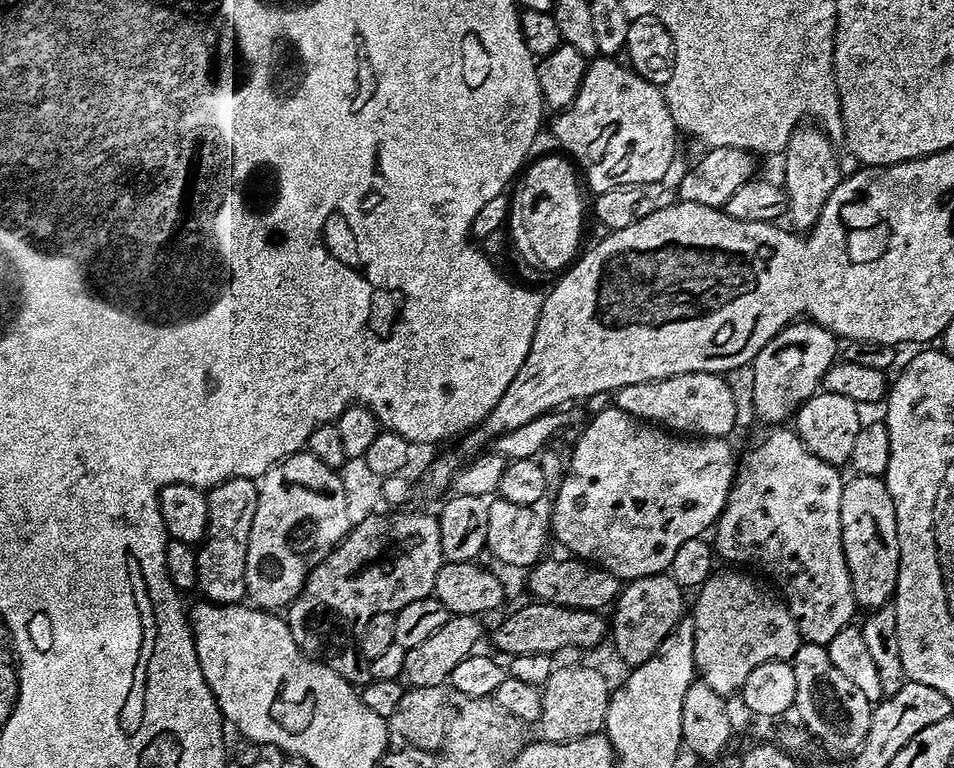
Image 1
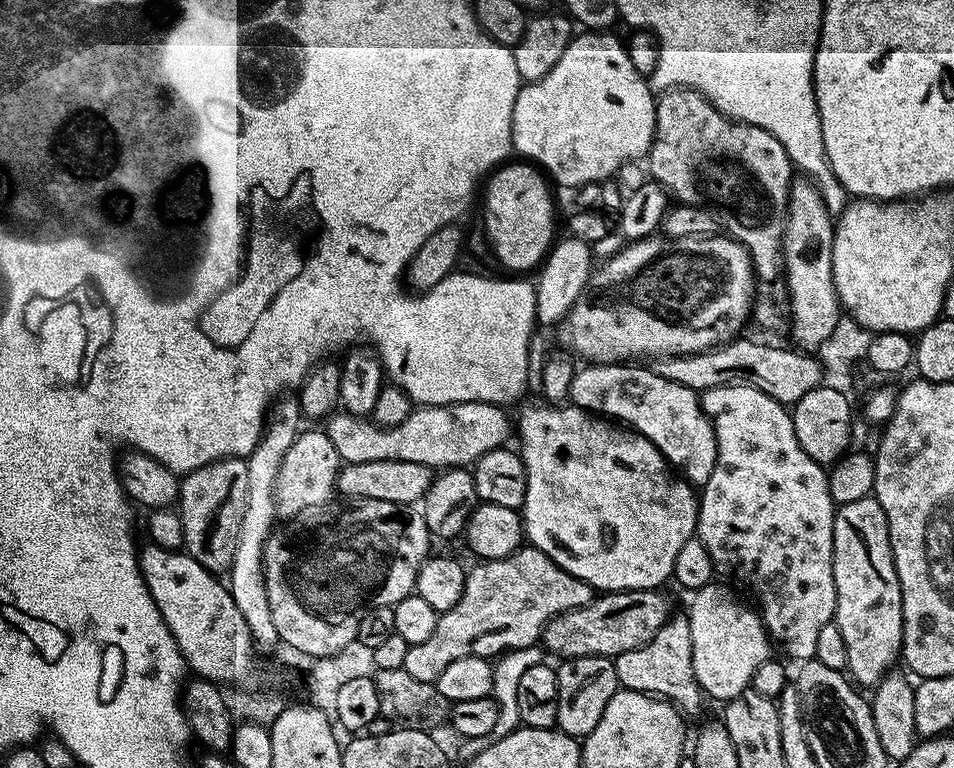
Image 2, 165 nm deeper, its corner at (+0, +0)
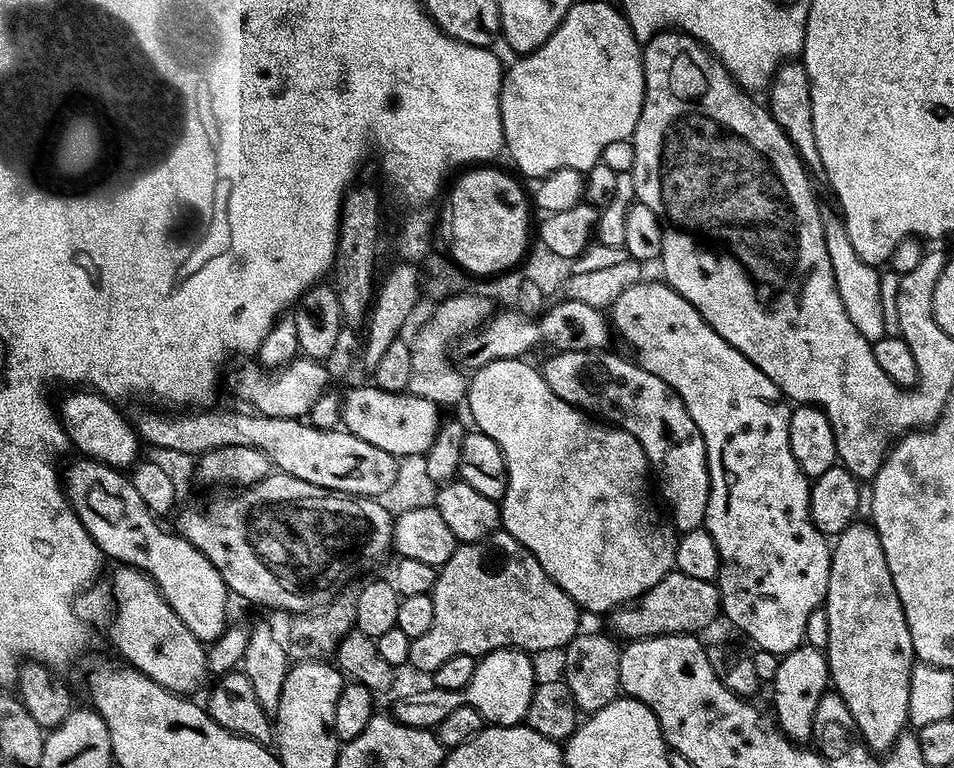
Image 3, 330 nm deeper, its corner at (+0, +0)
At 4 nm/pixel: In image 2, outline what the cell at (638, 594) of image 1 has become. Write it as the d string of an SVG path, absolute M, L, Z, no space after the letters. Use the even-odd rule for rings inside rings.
M684 614L673 615L640 648L615 657L614 667L620 688L630 692L647 692L659 696L679 708L685 717L696 716L704 708L706 695L695 678L694 658L691 657L691 636L688 617Z

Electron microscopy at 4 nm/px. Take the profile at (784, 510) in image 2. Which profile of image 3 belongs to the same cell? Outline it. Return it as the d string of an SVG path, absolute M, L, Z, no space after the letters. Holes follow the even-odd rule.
M645 279L643 282L630 286L629 289L622 291L616 301L610 307L610 328L618 337L621 336L630 347L636 351L634 355L635 363L646 369L650 374L662 378L682 398L690 418L694 418L694 426L704 439L706 446L706 458L708 459L708 485L710 494L706 502L706 518L702 527L714 538L714 546L718 546L718 558L720 559L720 569L714 581L720 590L720 610L723 619L728 619L734 627L740 632L745 632L750 639L756 643L755 647L761 652L769 652L775 656L781 657L786 655L790 650L800 647L805 643L804 635L806 634L806 622L814 610L818 610L828 599L828 583L830 582L830 566L832 565L832 550L830 547L829 537L822 533L814 526L810 518L810 480L805 476L804 471L798 466L794 454L790 450L790 418L792 417L789 405L782 399L780 388L754 366L754 362L747 360L730 342L723 340L710 325L704 321L702 314L682 298L672 287L659 279Z

